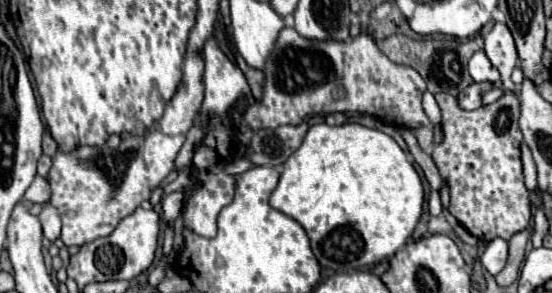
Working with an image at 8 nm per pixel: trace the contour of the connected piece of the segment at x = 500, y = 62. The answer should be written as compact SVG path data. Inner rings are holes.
M495 23L495 27L485 35L485 53L489 61L499 69L503 89L511 89L517 93L517 87L511 81L511 71L517 65L517 49L505 23Z

